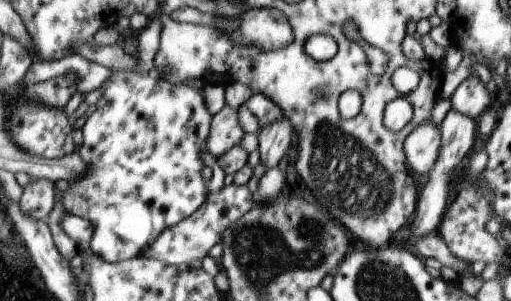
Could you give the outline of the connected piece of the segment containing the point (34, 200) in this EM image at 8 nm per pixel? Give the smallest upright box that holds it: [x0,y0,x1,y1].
[21,179,56,220]

